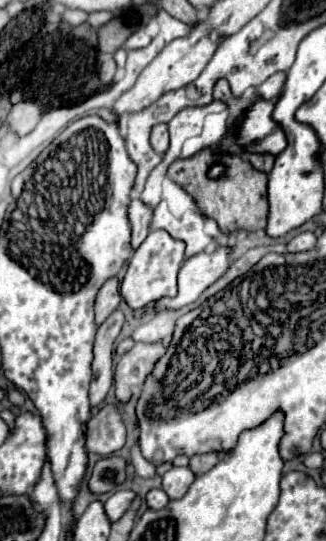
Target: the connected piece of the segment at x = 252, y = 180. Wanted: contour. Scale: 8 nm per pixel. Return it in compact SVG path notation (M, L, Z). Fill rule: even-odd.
M205 148L199 154L187 158L187 160L175 160L169 166L167 176L177 182L191 198L195 198L195 204L199 206L199 212L213 218L221 230L245 230L245 232L255 232L265 228L267 224L267 174L257 172L245 158L235 156L235 154L223 154L217 156L213 148ZM221 160L227 164L227 172L219 180L207 178L207 168L215 162Z

